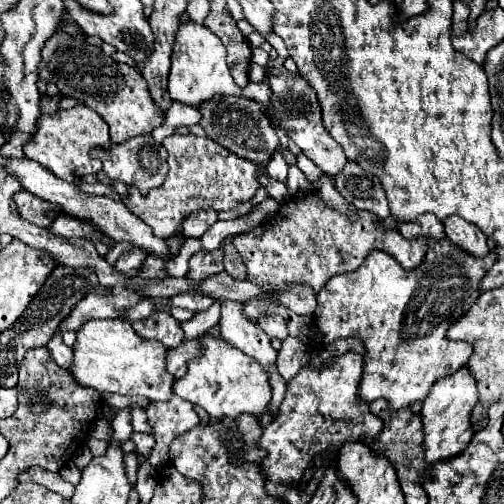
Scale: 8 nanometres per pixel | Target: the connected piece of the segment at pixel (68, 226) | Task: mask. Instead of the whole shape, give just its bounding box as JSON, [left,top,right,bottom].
[49,214,114,249]

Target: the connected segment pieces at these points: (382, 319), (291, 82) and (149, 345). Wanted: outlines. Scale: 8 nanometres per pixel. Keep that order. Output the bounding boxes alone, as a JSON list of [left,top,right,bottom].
[[314,240,496,410],[270,66,348,176],[72,318,176,402]]

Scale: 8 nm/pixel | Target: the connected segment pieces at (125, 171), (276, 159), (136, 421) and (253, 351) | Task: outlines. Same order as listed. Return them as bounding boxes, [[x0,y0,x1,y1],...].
[[90,136,168,194],[266,152,288,182],[132,404,152,434],[220,302,276,372]]

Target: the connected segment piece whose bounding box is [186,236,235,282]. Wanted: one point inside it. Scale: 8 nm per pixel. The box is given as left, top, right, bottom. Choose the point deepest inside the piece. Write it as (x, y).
(202, 264)

